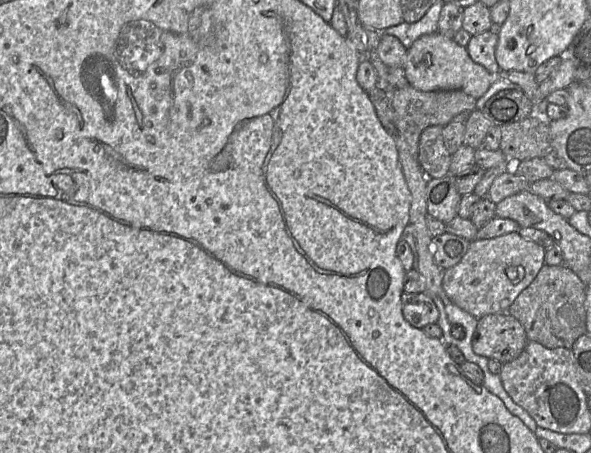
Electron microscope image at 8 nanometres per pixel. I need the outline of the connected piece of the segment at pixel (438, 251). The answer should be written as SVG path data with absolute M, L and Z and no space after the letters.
M449 232L432 237L434 261L443 270L456 265L464 257L469 246L469 240Z

